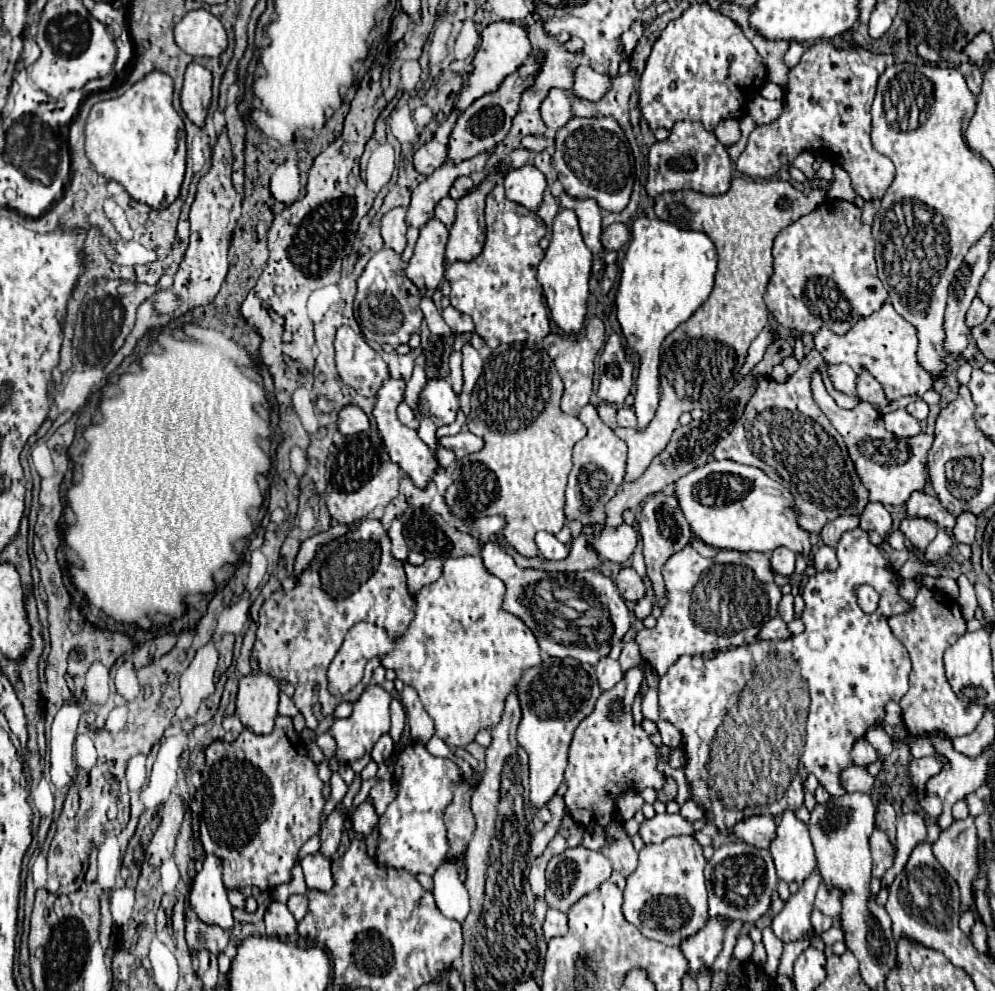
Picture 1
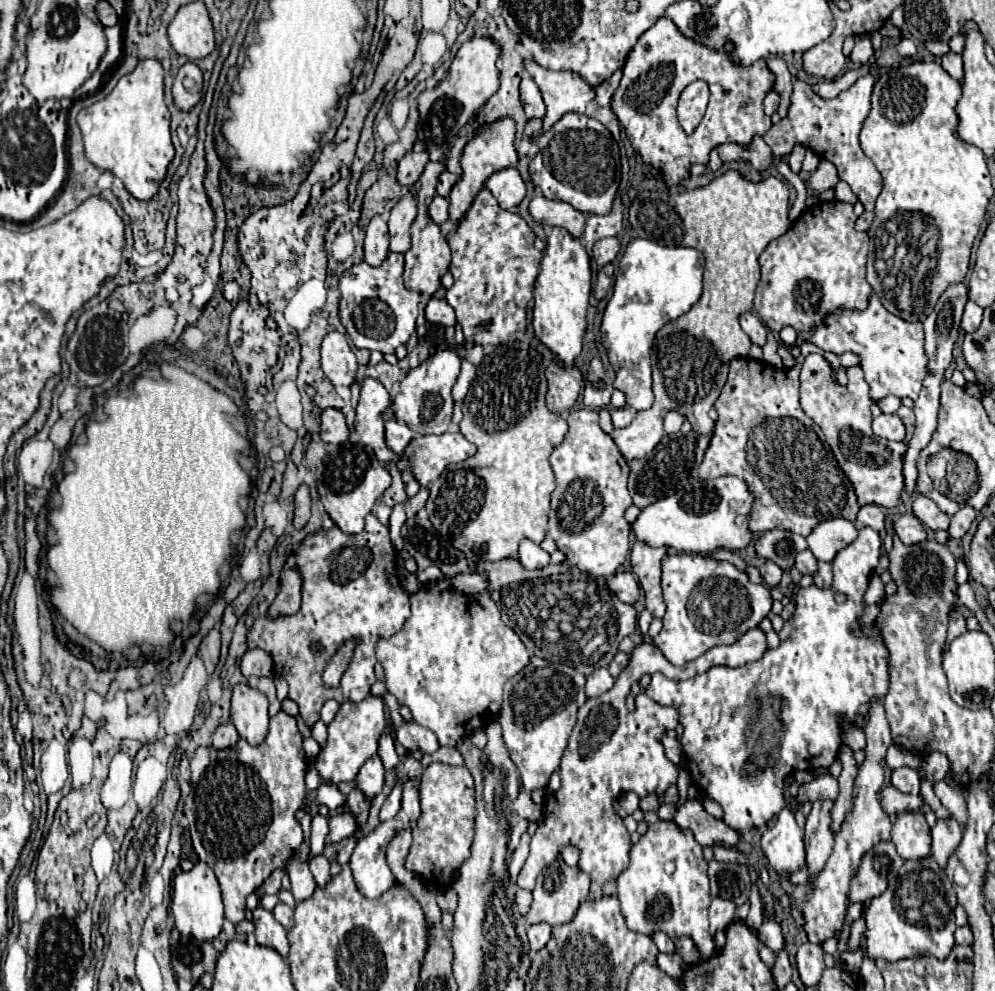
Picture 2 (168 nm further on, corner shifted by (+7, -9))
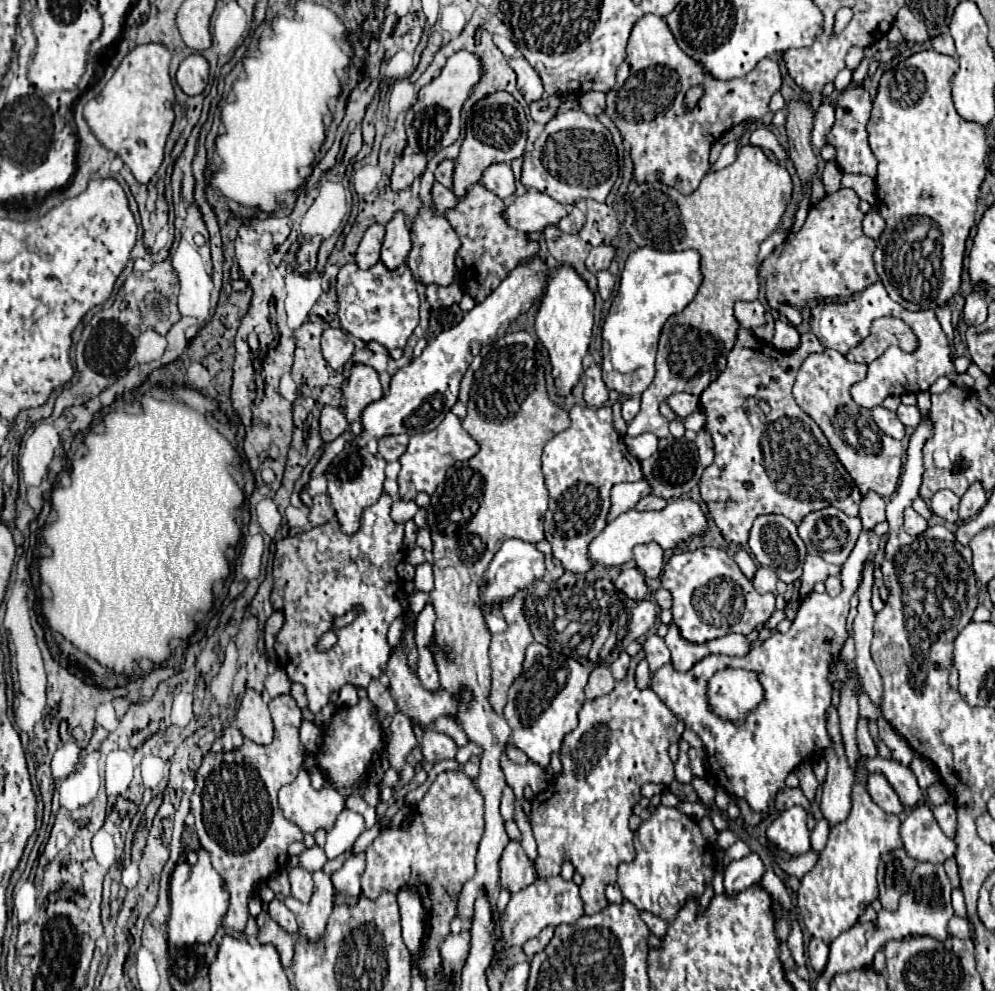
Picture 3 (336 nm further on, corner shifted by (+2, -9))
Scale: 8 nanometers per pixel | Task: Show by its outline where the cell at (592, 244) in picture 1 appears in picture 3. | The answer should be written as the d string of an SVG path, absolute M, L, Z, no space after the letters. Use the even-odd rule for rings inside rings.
M527 189L525 195L519 195L503 211L503 219L517 231L533 233L543 231L547 225L555 225L561 217L567 215L567 207L553 201L541 191Z

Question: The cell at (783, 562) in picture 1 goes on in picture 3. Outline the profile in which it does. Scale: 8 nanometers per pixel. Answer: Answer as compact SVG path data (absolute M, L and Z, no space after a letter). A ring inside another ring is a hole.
M759 567L753 575L753 587L757 593L773 593L775 591L775 583L777 583L777 575L771 567Z

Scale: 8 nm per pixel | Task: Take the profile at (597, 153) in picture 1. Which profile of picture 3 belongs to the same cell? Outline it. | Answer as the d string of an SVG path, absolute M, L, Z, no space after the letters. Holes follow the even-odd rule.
M573 107L553 117L533 143L533 149L525 153L521 183L547 193L557 203L573 205L579 199L605 201L617 175L617 149L609 129L601 125L597 117L589 117L579 107Z

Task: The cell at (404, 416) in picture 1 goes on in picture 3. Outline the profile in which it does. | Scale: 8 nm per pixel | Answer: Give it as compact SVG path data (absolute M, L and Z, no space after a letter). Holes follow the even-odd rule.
M391 435L379 441L379 455L385 461L397 461L409 443L409 435Z

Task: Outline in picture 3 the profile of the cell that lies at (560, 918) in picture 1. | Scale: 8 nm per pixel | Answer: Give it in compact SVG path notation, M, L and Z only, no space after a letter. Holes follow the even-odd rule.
M545 927L537 937L529 939L529 941L525 943L525 947L523 947L525 955L527 955L527 957L533 957L535 953L543 951L543 949L547 947L547 943L551 941L551 937L553 937L553 927Z

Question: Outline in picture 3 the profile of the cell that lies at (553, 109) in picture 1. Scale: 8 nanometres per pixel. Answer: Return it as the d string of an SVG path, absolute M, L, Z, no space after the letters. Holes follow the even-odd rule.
M521 55L507 59L507 63L517 73L517 89L521 91L525 101L533 103L533 101L541 99L545 91L543 91L543 85L541 85L537 71L533 67L529 67L529 63L525 63L525 59Z

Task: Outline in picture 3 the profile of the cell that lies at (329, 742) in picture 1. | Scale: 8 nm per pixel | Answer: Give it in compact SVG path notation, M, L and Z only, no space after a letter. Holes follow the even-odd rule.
M303 721L301 723L301 743L305 745L309 755L317 753L319 741L321 741L321 729L315 723L311 723L311 721Z

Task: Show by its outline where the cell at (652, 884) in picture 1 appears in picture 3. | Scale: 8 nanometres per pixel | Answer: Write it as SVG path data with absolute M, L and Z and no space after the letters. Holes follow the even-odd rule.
M659 805L655 813L651 813L651 817L639 825L635 831L635 853L637 855L633 863L619 865L617 883L623 891L623 897L631 901L639 911L651 911L665 921L673 921L685 901L689 897L699 897L705 891L705 885L713 879L713 847L701 835L697 821L673 807ZM659 895L669 899L667 909L661 909Z

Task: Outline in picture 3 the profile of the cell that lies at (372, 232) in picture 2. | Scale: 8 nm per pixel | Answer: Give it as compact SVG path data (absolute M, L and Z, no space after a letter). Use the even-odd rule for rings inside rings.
M379 223L371 225L365 231L365 235L363 235L363 239L361 239L361 243L359 243L357 251L355 251L355 261L357 261L357 265L361 269L369 269L379 261L383 237L385 237L385 227L379 225Z

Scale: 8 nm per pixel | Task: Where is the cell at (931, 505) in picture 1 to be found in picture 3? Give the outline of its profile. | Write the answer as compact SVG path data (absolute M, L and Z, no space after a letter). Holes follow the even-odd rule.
M941 489L931 497L931 511L949 523L959 521L957 509L959 509L959 497L949 489Z

